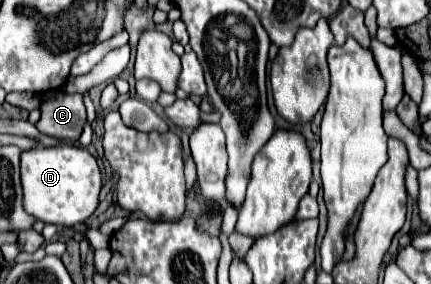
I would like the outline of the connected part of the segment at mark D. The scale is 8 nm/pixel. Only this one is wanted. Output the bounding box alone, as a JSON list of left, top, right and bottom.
[21,145,103,227]

